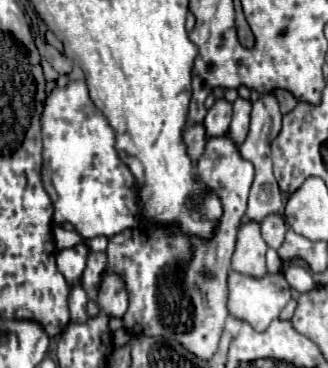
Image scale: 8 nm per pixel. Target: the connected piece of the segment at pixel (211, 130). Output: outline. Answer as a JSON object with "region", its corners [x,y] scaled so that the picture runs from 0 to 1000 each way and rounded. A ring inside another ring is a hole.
{"region":[[[659,272],[652,288],[634,299],[628,321],[622,321],[622,353],[628,353],[628,375],[652,375],[652,370],[683,370],[695,359],[701,342],[701,321],[707,321],[707,283],[677,272]]]}

